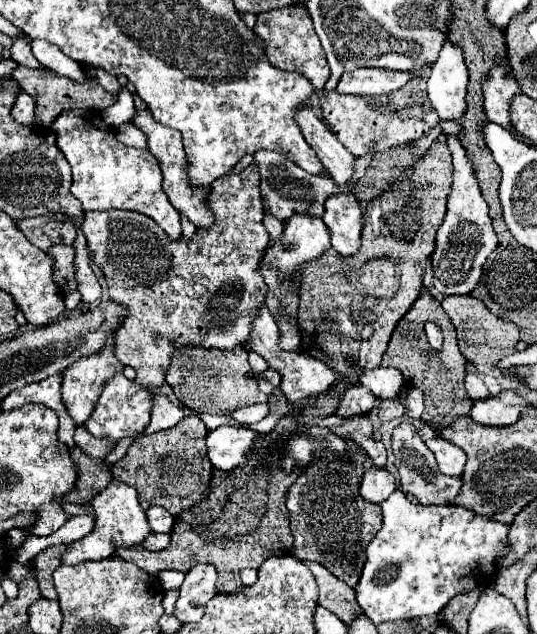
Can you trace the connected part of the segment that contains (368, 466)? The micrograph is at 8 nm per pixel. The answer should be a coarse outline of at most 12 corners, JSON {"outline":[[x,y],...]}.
{"outline":[[365,459],[361,495],[381,503],[397,489],[393,475]]}

